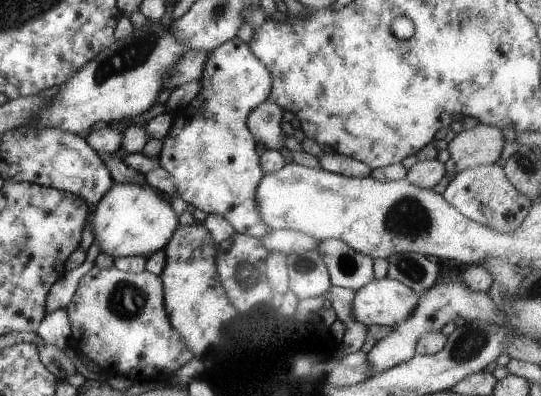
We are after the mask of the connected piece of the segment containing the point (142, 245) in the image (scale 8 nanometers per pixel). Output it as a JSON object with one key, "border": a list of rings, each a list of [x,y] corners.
{"border":[[[113,183],[97,201],[94,212],[94,233],[99,248],[112,259],[124,256],[145,256],[162,249],[178,225],[172,206],[148,183]]]}

